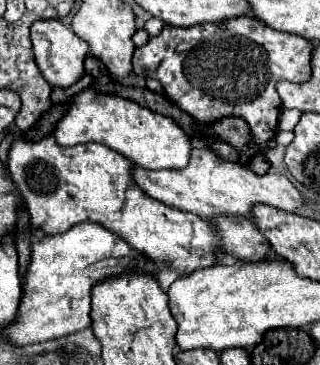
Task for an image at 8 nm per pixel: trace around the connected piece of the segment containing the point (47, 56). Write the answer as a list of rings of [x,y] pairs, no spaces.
[[[39,20],[31,26],[31,42],[35,52],[35,62],[41,74],[53,88],[69,88],[83,76],[83,62],[89,54],[89,46],[73,30],[69,30],[61,20]]]

